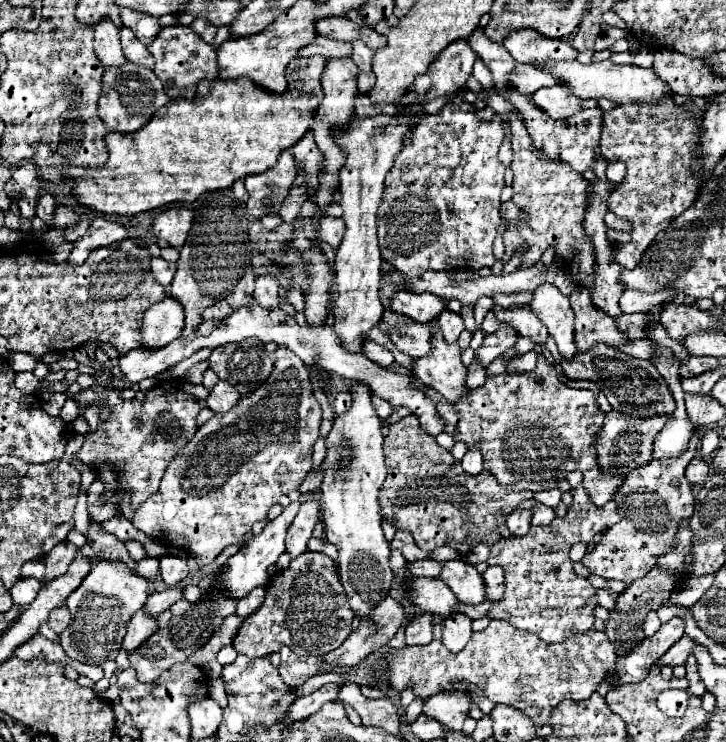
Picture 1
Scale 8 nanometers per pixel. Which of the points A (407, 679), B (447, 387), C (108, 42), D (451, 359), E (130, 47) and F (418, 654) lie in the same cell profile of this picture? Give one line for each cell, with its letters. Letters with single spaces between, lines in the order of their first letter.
A F
B D
C
E

